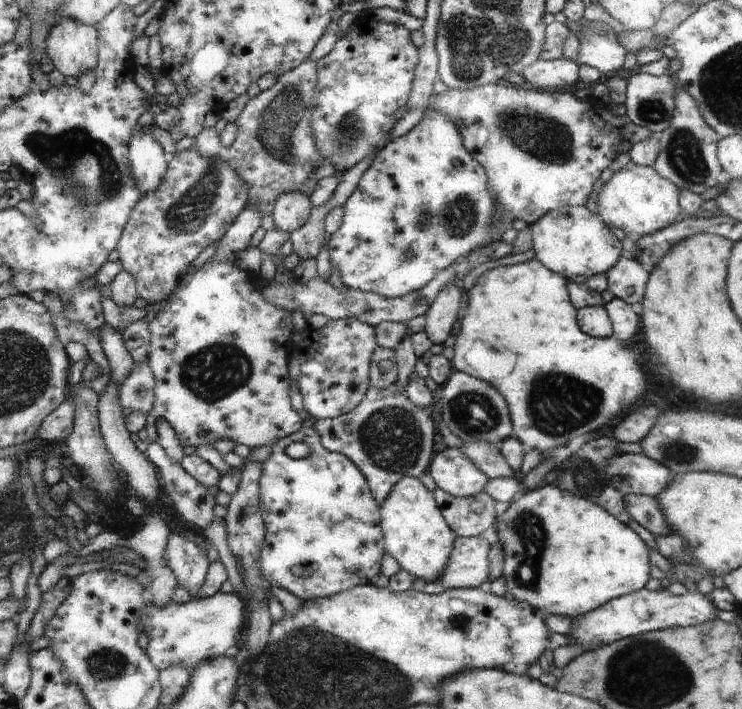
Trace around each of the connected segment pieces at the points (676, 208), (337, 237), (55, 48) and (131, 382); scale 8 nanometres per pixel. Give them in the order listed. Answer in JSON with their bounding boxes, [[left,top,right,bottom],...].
[[589,161,684,238],[328,106,496,298],[46,20,100,79],[119,364,155,414]]

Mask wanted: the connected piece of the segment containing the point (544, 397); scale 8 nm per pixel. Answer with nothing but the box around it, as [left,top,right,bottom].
[451,259,649,452]

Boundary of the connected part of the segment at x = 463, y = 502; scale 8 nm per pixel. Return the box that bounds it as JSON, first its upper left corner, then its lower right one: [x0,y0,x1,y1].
[434,487,499,537]

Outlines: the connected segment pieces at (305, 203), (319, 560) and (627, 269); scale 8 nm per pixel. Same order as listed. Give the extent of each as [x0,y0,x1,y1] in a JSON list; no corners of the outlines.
[[272,192,312,233],[260,428,386,601],[604,255,649,305]]

